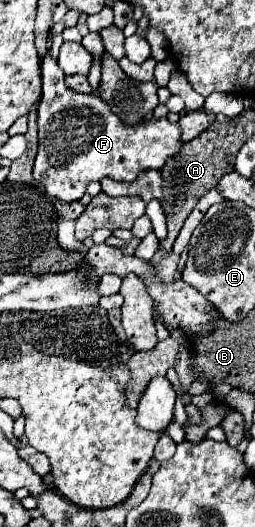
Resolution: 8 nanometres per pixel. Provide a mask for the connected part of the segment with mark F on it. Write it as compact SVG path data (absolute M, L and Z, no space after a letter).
M49 55L41 63L43 73L43 97L37 107L37 123L39 123L39 151L33 165L33 179L43 183L51 197L61 201L79 201L85 195L85 187L91 181L101 181L103 177L111 177L117 181L135 181L139 171L143 169L161 169L163 163L179 153L179 127L163 119L151 119L149 123L141 121L135 127L123 125L117 115L111 113L109 105L97 95L75 93L65 85L65 73L59 69L57 61Z

